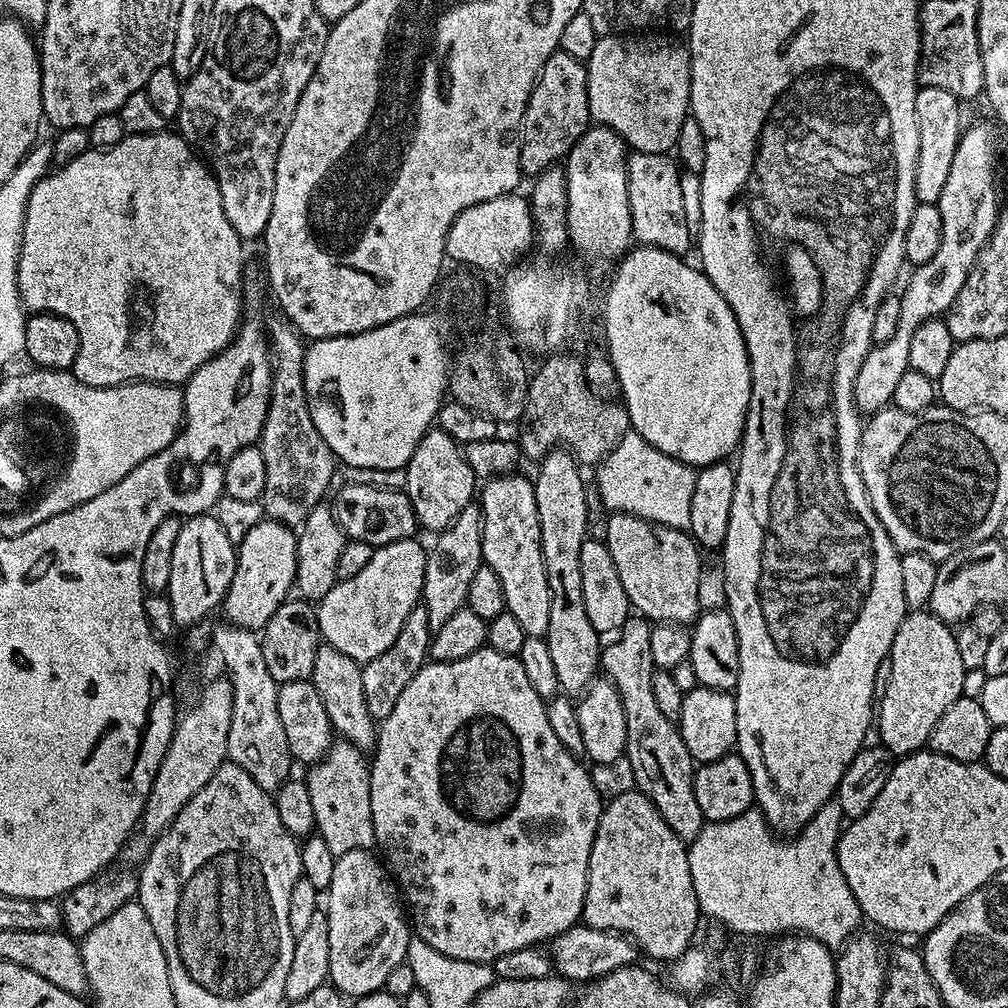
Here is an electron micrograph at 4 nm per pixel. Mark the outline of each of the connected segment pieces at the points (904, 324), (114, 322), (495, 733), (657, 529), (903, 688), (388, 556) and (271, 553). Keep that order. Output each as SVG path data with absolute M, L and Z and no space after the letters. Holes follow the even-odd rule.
M980 120L961 131L958 150L954 150L954 163L950 165L950 175L946 177L938 205L942 214L942 242L938 246L938 254L934 254L930 262L915 265L913 272L916 273L909 278L904 292L899 293L900 321L894 330L894 338L868 349L854 382L854 398L861 413L871 414L889 407L898 378L909 371L910 338L914 338L914 330L918 330L922 322L935 320L947 313L994 230L1000 217L1002 193L996 181L997 129L993 128Z
M165 130L145 136L125 135L124 140L118 141L105 152L89 150L64 167L57 167L49 176L42 177L40 181L37 179L30 190L16 267L20 301L29 313L53 312L74 322L80 335L84 364L82 379L86 386L113 388L133 382L183 385L194 374L194 370L198 370L211 356L217 356L229 344L242 323L240 303L244 300L244 292L240 289L240 283L244 280L245 245L222 210L222 194L212 169L183 136L172 132Z
M485 646L454 662L438 660L425 663L418 674L410 678L390 718L379 721L368 777L375 847L402 893L403 903L410 913L411 927L419 940L434 946L438 954L482 964L493 962L511 951L543 945L578 923L584 915L590 850L594 846L594 834L598 830L602 811L602 801L598 790L594 790L591 771L580 764L583 763L572 756L562 742L558 742L550 726L546 702L534 690L534 686L530 686L519 656L498 654L498 650Z
M612 512L609 517L602 539L608 545L610 558L614 558L614 566L618 570L622 590L626 590L628 595L629 605L639 615L652 622L691 625L702 611L702 605L700 605L700 555L702 552L696 541L687 531L668 528L664 524L651 524L641 516Z
M931 610L909 611L894 634L890 653L890 682L886 685L886 694L882 694L882 702L878 706L879 743L896 758L921 751L927 745L938 718L942 718L942 714L946 714L946 710L954 706L958 697L965 695L964 676L966 669L958 654L955 631Z
M417 542L383 544L373 551L369 564L354 578L337 580L336 585L318 602L316 617L323 643L342 650L346 658L367 662L378 658L398 638L406 614L421 603L428 553Z
M289 528L284 532L284 544L256 544L256 548L238 548L240 565L222 605L223 619L227 623L259 630L270 622L270 614L274 614L274 610L289 599L296 583L297 539L297 533ZM251 560L256 564L248 564Z

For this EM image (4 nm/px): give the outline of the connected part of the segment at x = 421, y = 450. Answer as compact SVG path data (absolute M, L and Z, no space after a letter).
M438 426L429 428L418 442L406 469L406 482L417 525L421 529L429 528L432 534L439 534L451 526L465 506L473 503L478 492L478 477L464 461L461 445Z

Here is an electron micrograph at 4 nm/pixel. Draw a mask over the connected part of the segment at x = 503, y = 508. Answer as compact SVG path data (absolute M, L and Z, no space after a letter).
M505 474L483 481L478 492L482 514L482 554L484 564L498 574L502 582L502 594L506 611L522 625L525 636L547 637L550 626L550 586L546 582L546 566L542 558L542 534L538 526L538 502L534 498L534 483L524 476Z

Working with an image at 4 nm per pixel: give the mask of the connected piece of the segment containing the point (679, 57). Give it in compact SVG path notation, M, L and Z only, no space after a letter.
M617 34L614 36L602 36L597 39L594 46L594 54L590 54L590 58L586 62L588 69L588 115L597 125L614 130L629 149L638 152L662 152L671 153L676 147L676 139L678 138L678 130L682 130L682 122L689 119L690 105L692 95L690 94L690 86L692 85L692 57L689 56L687 47L683 43L675 44L672 40L659 40L656 34Z

